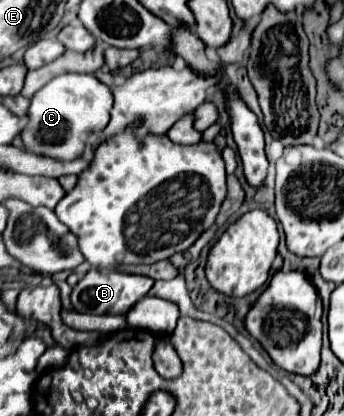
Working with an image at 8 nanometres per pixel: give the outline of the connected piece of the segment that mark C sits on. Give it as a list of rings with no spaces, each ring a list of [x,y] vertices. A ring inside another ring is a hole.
[[[61,74],[49,84],[45,84],[31,98],[29,118],[25,120],[25,134],[21,134],[23,142],[29,152],[37,152],[59,160],[73,160],[75,156],[85,152],[85,138],[107,126],[111,106],[111,90],[105,84],[101,84],[93,74]]]

